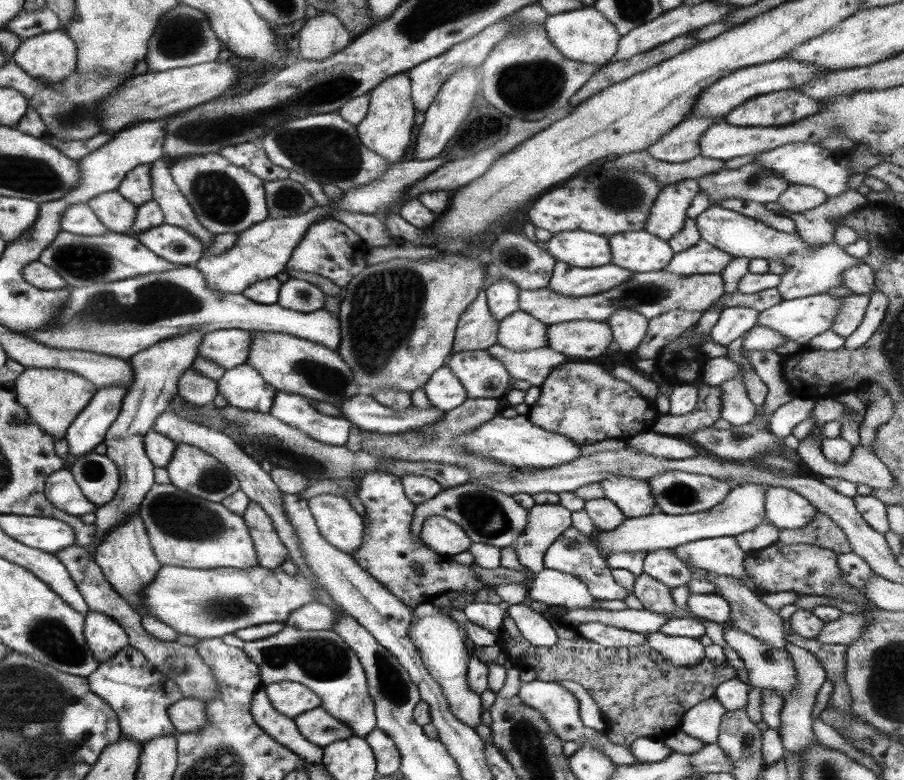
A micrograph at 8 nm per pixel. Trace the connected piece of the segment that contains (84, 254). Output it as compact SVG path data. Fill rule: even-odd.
M61 231L42 256L38 257L38 261L53 269L68 288L117 282L183 268L148 250L132 234L115 234L111 231L102 236L88 237Z

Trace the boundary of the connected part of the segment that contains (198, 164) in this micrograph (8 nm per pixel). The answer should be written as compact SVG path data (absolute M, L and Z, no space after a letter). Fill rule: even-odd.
M216 152L189 155L170 168L196 218L211 234L236 234L269 219L264 181Z

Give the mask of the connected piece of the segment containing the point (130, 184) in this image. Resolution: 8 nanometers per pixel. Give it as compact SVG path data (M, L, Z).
M140 165L130 170L126 178L120 183L117 191L130 203L138 208L141 204L153 200L152 179L150 179L152 165Z

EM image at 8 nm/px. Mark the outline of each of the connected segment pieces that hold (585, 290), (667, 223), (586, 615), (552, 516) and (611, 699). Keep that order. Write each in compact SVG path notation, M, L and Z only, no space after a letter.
M556 261L553 276L547 288L562 296L592 296L620 284L624 285L624 282L629 282L634 276L635 274L630 270L612 263L596 268L577 268Z
M682 180L664 186L658 192L645 230L669 242L684 227L688 208L698 192L697 180Z
M644 608L624 609L620 611L609 611L608 609L568 609L566 616L562 616L562 622L566 624L586 624L586 622L600 622L606 626L616 626L622 630L630 630L638 634L650 634L660 630L660 627L666 624L670 616L664 614L656 614Z
M535 504L528 510L523 532L512 545L518 560L532 574L545 568L544 557L550 545L573 526L574 515L558 504Z
M508 614L504 616L502 631L499 637L499 645L508 653L508 658L521 669L530 668L536 672L536 679L543 682L556 682L572 680L581 686L597 702L601 714L605 717L608 729L606 738L618 746L630 747L637 738L651 737L664 738L675 733L681 724L684 714L696 706L696 703L704 702L714 696L717 687L729 679L738 679L736 669L725 663L720 666L704 658L700 664L694 666L674 666L668 662L657 650L648 644L640 646L620 646L620 648L604 648L596 642L586 640L578 634L574 628L555 626L558 642L552 646L534 646L526 640L518 630L517 624Z

